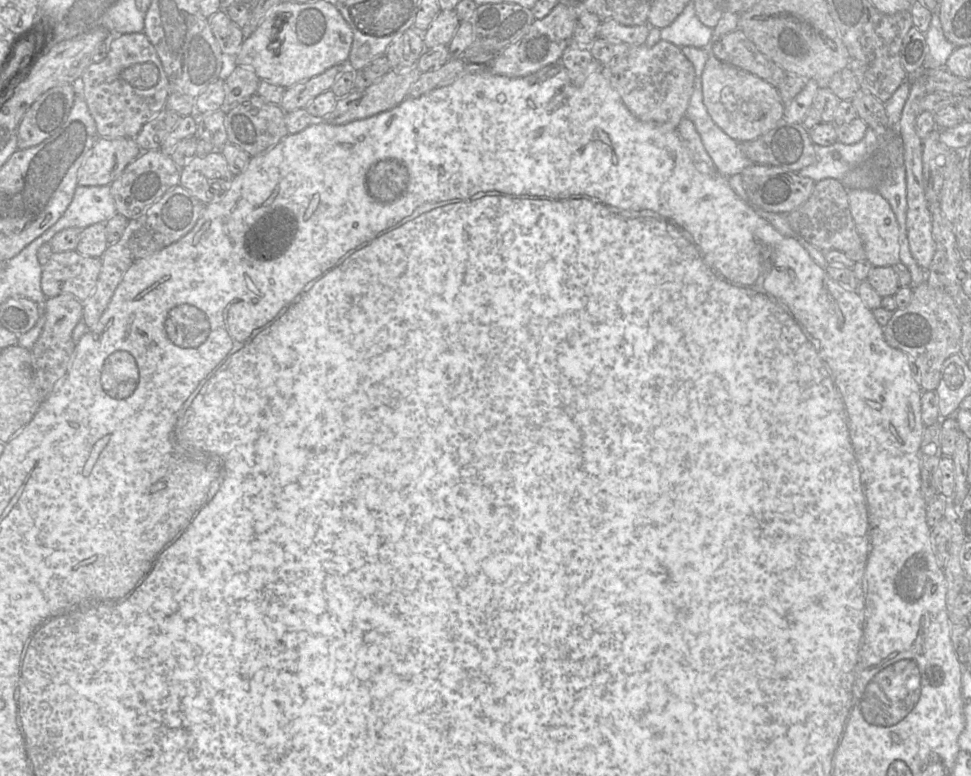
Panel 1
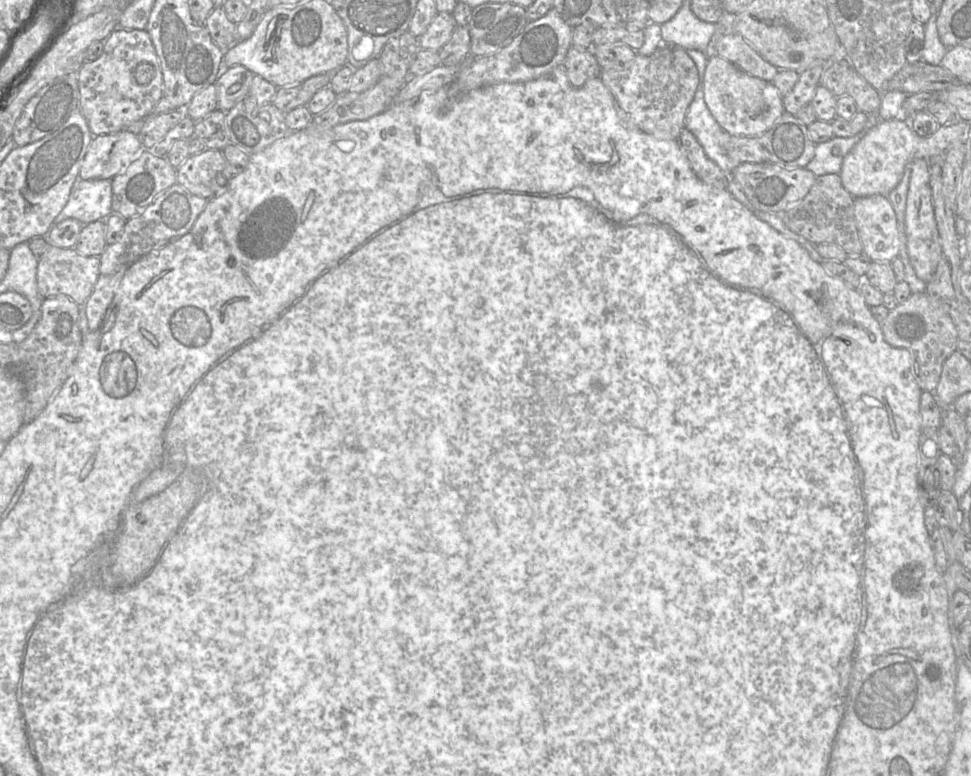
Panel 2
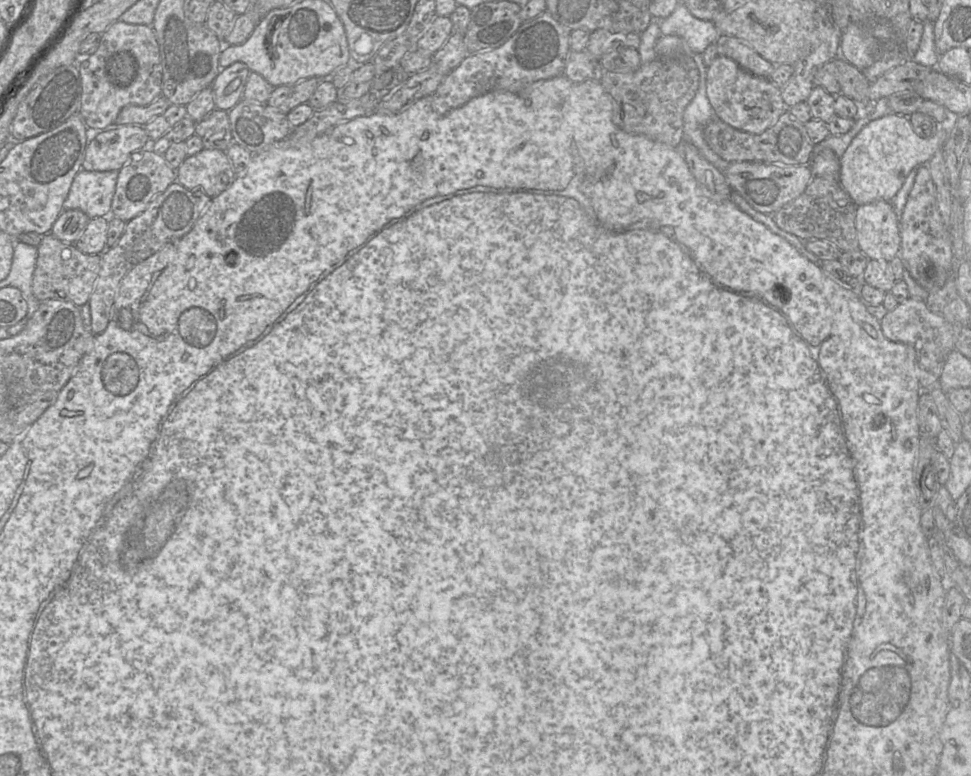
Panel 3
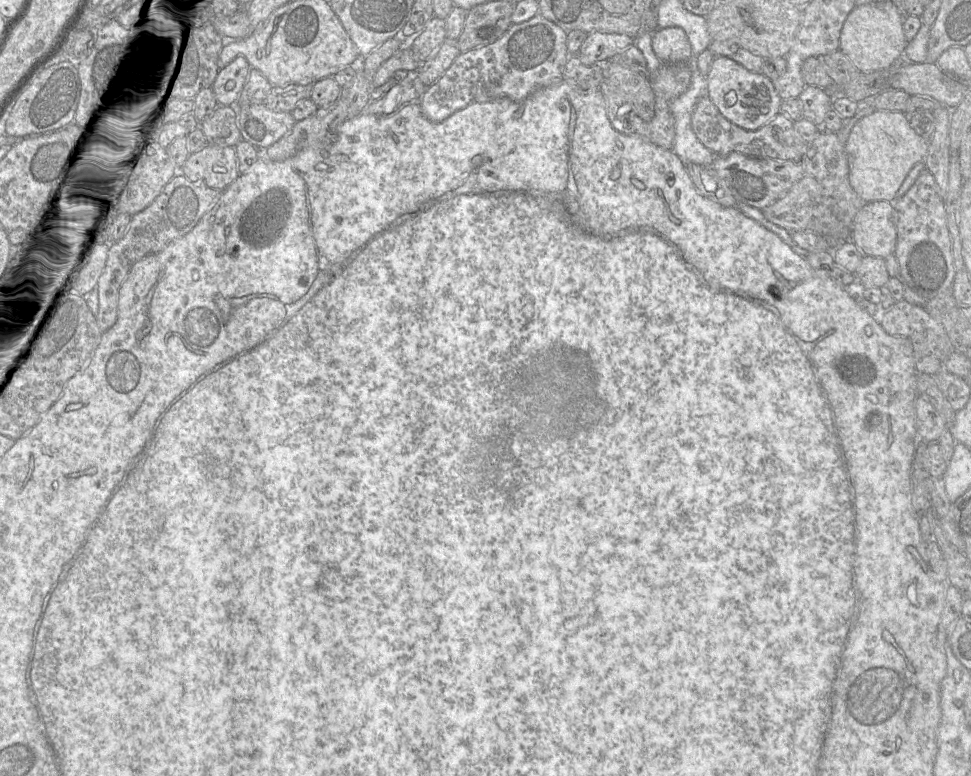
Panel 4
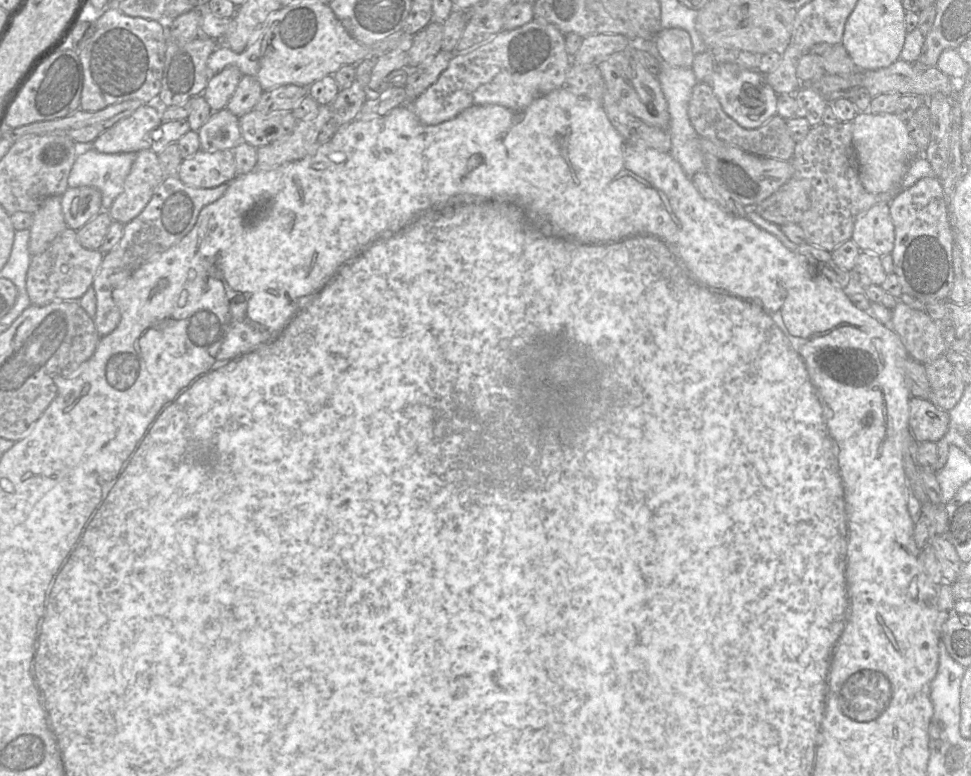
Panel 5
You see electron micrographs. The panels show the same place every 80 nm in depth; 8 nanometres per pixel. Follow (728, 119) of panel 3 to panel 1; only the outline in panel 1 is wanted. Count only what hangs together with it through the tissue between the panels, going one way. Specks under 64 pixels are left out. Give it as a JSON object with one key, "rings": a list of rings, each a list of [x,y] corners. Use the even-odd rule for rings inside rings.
{"rings":[[[710,55],[702,73],[704,105],[714,123],[731,139],[737,142],[755,140],[784,117],[784,103],[778,93],[765,80],[726,64]]]}

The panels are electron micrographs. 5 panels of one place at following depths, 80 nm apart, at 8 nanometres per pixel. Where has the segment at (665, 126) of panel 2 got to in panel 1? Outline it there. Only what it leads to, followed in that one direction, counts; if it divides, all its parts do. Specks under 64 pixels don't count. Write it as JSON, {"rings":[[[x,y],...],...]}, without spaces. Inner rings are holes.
{"rings":[[[662,39],[652,47],[630,46],[621,58],[603,66],[602,74],[635,118],[676,129],[686,114],[695,81],[694,66],[681,48]]]}

